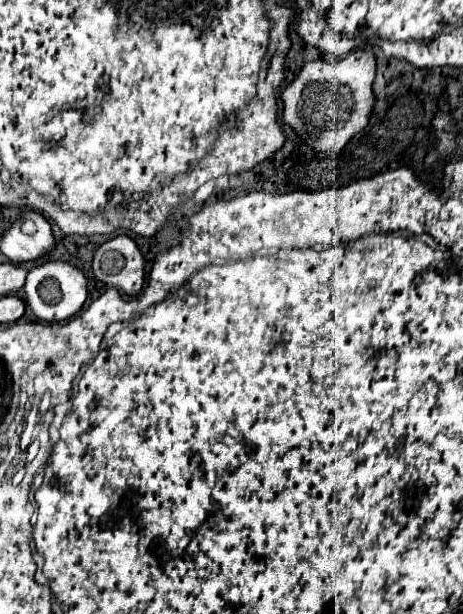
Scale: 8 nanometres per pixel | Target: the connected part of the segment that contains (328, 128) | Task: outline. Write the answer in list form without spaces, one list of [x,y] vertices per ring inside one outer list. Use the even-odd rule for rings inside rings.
[[[352,50],[336,62],[314,60],[306,62],[296,78],[288,82],[280,98],[284,102],[282,122],[290,126],[296,136],[314,152],[328,152],[338,156],[342,148],[366,128],[374,108],[374,84],[376,58],[372,50]]]

